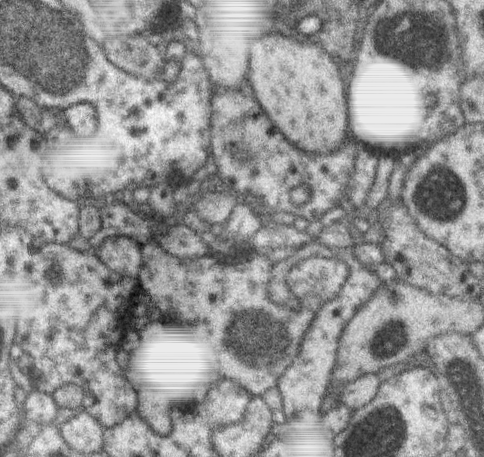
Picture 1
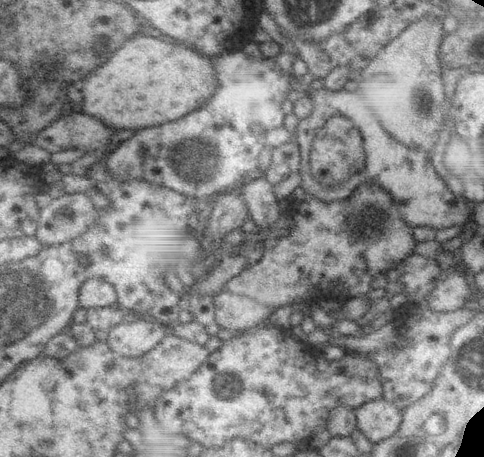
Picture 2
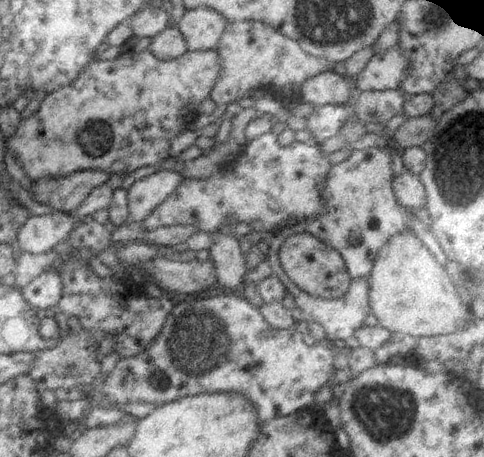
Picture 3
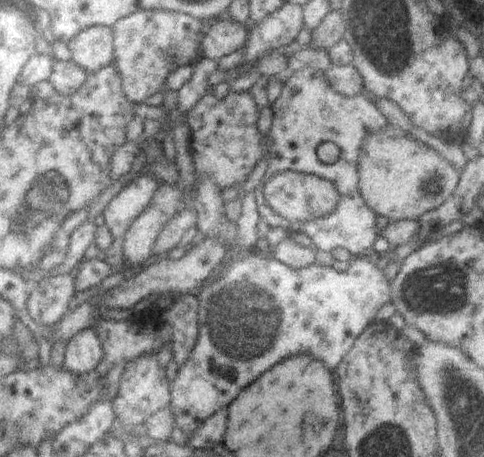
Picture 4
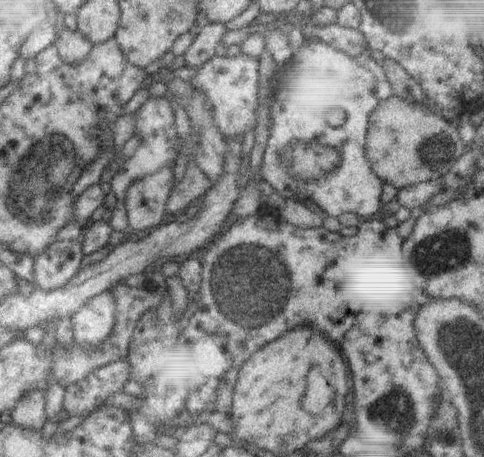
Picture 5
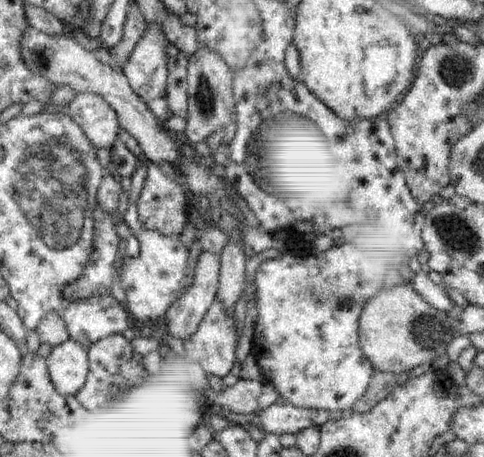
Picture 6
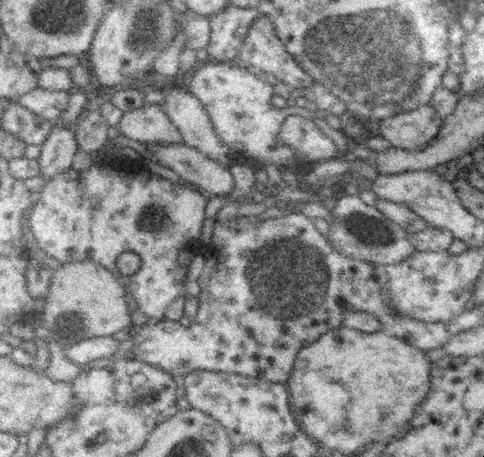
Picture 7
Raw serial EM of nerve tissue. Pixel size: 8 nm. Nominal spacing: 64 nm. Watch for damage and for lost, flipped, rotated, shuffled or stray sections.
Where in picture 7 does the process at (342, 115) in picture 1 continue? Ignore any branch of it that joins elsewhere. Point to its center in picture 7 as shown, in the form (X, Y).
(350, 389)

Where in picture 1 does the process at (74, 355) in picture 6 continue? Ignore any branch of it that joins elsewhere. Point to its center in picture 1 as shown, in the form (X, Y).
(80, 431)

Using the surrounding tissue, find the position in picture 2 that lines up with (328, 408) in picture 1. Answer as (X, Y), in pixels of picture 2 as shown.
(458, 186)

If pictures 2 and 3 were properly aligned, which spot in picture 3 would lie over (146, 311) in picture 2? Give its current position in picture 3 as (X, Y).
(71, 246)

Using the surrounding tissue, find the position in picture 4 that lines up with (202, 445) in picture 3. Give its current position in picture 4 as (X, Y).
(294, 409)

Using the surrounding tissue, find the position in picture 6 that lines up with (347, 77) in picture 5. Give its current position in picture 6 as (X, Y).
(322, 379)

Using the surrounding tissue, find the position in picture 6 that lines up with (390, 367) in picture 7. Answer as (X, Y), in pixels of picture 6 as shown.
(320, 25)

